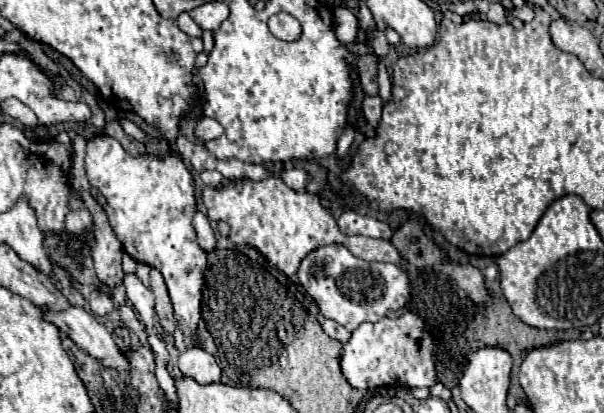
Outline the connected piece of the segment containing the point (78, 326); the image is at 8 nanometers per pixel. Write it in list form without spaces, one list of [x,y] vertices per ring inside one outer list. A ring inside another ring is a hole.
[[[70,307],[68,311],[46,311],[46,319],[52,321],[60,331],[64,331],[80,349],[84,349],[90,357],[98,359],[104,367],[110,367],[118,373],[128,373],[130,363],[110,335],[110,331],[94,319],[94,315],[84,309]]]

